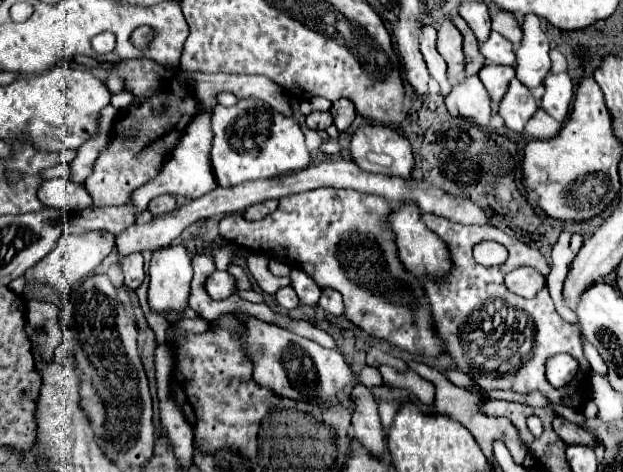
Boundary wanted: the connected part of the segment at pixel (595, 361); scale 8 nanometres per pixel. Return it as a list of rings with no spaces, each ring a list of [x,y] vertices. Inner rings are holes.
[[[582,335],[582,347],[584,347],[584,357],[588,359],[590,367],[592,367],[596,373],[606,375],[606,365],[604,365],[604,361],[602,361],[600,353],[594,349],[594,345],[592,345],[590,341],[586,341],[586,339],[584,339],[584,335]]]

